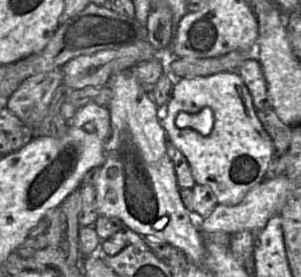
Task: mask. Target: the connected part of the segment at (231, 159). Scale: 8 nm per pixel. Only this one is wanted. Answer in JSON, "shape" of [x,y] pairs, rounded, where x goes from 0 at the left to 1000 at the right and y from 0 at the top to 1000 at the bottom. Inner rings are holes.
{"shape":[[[791,260],[601,278],[571,310],[551,386],[528,394],[555,502],[621,570],[651,664],[694,671],[724,736],[787,740],[837,679],[877,653],[910,531]]]}

